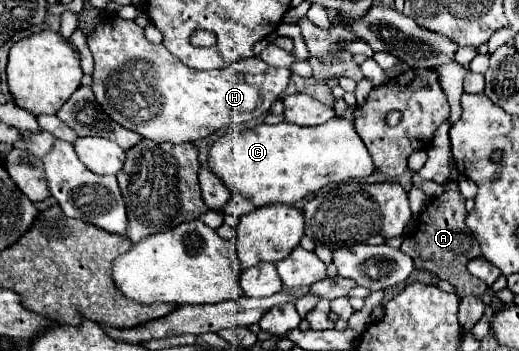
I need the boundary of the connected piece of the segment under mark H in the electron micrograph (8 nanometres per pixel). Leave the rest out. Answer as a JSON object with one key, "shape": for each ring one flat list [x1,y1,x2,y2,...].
{"shape":[[111,16,105,22,97,24,87,38,87,46,95,58,93,92,101,108,123,128,133,130,139,136,155,142,171,142,171,144,197,142,225,126,243,124,247,120,259,118,267,114,267,110,275,100,281,98,291,80,289,68,269,66,259,56,239,60,223,70,205,70,205,72,191,70,177,56,173,56,163,44,149,42,141,26,137,26,133,20,123,20,119,16]]}

